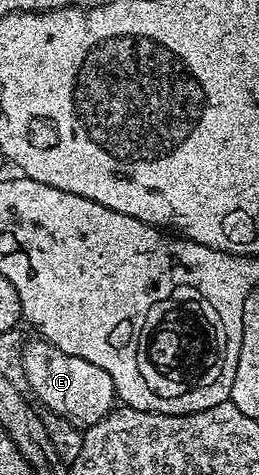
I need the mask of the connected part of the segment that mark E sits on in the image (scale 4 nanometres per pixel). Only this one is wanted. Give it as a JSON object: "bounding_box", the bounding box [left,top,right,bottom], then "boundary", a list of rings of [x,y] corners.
{"bounding_box":[22,339,117,430],"boundary":[[[29,339],[25,343],[22,354],[22,370],[27,391],[41,405],[44,403],[49,413],[66,417],[81,430],[102,422],[102,418],[106,418],[106,414],[117,403],[114,378],[110,378],[106,370],[94,366],[94,362],[86,362],[86,358],[74,358],[58,350],[58,346],[54,346],[49,340],[35,339]]]}

